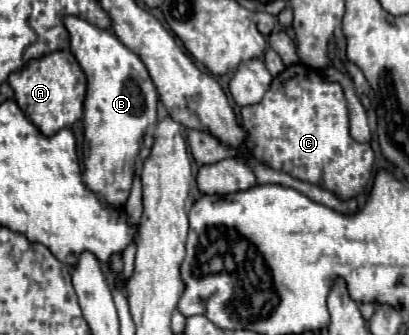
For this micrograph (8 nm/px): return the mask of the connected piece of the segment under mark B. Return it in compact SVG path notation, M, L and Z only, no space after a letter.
M65 17L65 27L71 35L71 53L87 75L87 95L83 101L83 137L89 149L83 159L83 183L89 191L101 195L107 207L121 211L133 185L143 135L147 127L159 121L159 95L143 61L133 51L129 51L111 31L99 29L97 25L79 17Z

